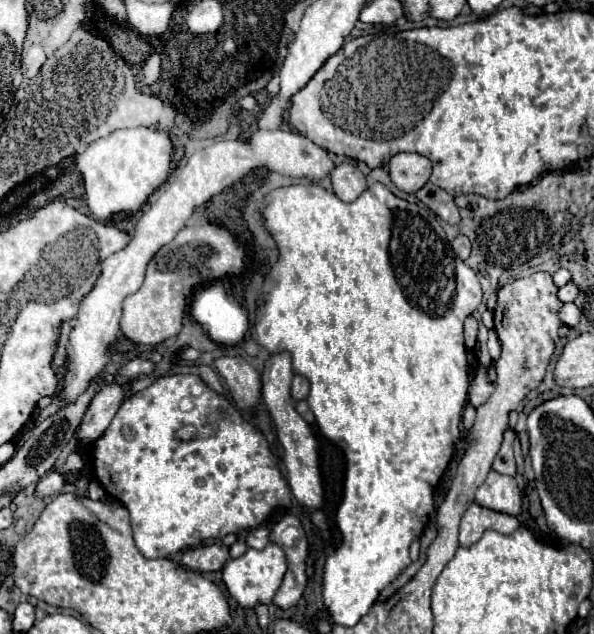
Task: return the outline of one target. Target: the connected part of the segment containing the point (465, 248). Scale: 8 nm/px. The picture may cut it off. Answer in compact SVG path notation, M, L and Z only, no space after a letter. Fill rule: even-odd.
M455 236L453 240L451 240L451 248L453 248L453 252L461 258L461 260L465 260L467 256L469 256L469 252L471 252L471 242L465 238L465 236Z

